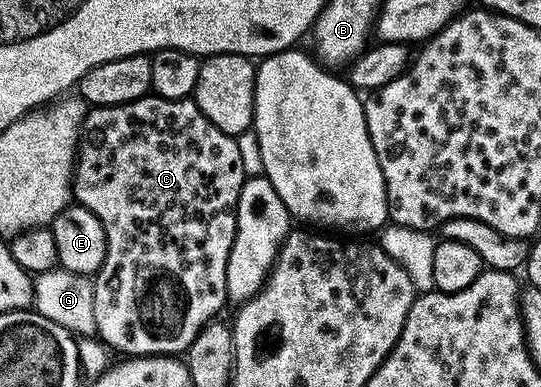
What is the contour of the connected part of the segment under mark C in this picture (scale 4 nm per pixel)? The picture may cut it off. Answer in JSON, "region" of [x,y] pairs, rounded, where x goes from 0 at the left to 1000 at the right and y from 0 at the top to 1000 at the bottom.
{"region":[[[275,243],[259,258],[250,258],[238,269],[220,269],[218,274],[189,274],[187,279],[165,276],[155,295],[155,328],[148,346],[148,367],[140,388],[140,432],[133,447],[133,504],[139,525],[155,535],[163,545],[170,545],[185,568],[194,589],[196,646],[194,672],[189,677],[183,700],[174,713],[172,731],[172,775],[174,775],[174,832],[177,835],[176,866],[209,912],[229,910],[231,922],[246,920],[316,920],[320,915],[346,912],[348,897],[359,884],[359,873],[384,837],[394,835],[401,824],[399,817],[414,796],[414,783],[423,783],[425,767],[418,749],[418,677],[425,667],[425,646],[433,636],[433,605],[436,602],[436,535],[444,519],[447,501],[447,481],[455,463],[455,442],[451,444],[451,403],[444,395],[445,364],[433,351],[418,349],[410,336],[403,336],[403,326],[396,326],[396,315],[388,315],[388,305],[381,305],[381,295],[373,295],[373,284],[362,269],[360,256],[346,258],[309,258],[287,243]]]}

